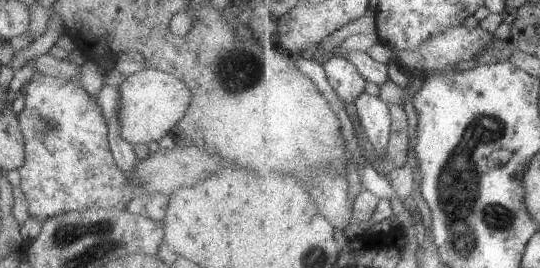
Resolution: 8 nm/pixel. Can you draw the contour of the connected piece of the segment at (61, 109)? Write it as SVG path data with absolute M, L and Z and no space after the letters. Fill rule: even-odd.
M41 73L25 82L20 93L24 108L17 120L24 140L24 164L17 171L28 216L42 222L68 211L124 210L134 194L112 158L99 104L79 83Z

